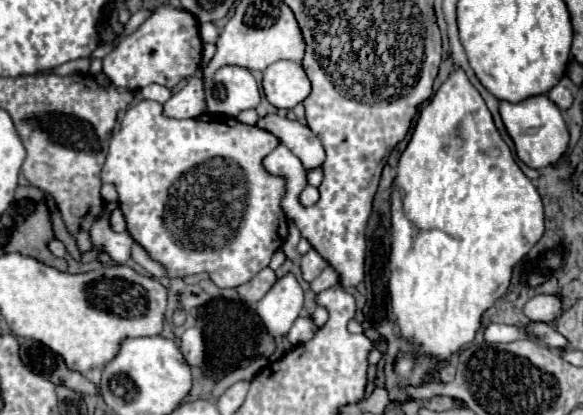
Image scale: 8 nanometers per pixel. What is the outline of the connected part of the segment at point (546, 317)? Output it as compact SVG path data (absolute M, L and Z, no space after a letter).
M536 295L526 303L524 311L532 321L552 321L560 315L560 301L554 295Z

